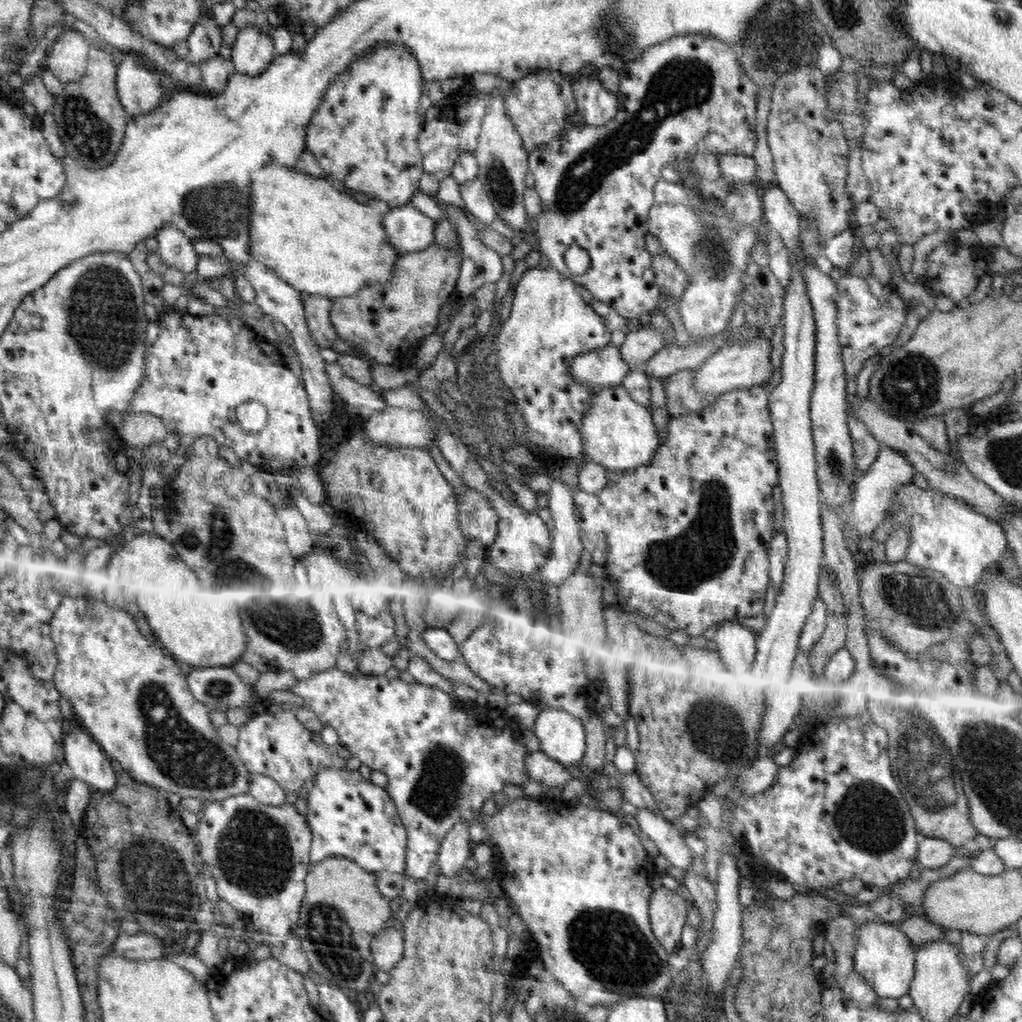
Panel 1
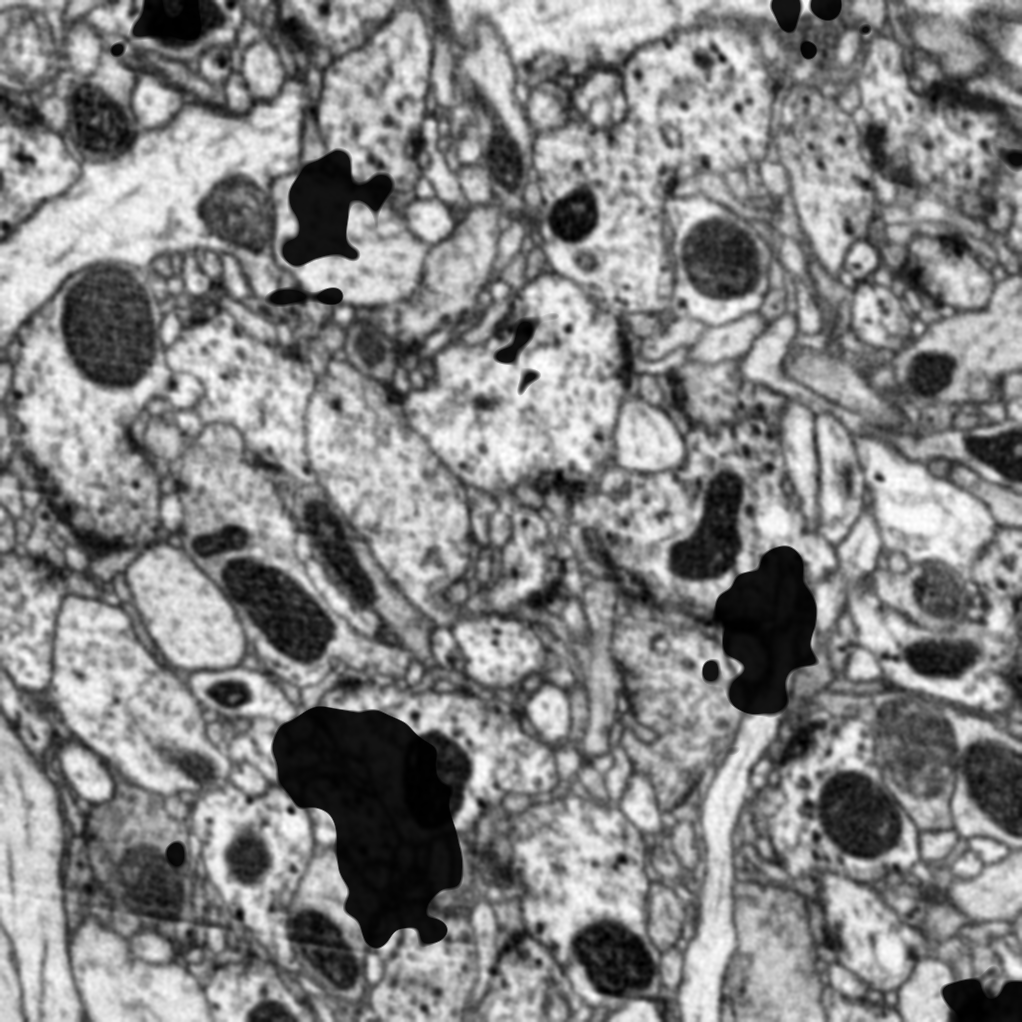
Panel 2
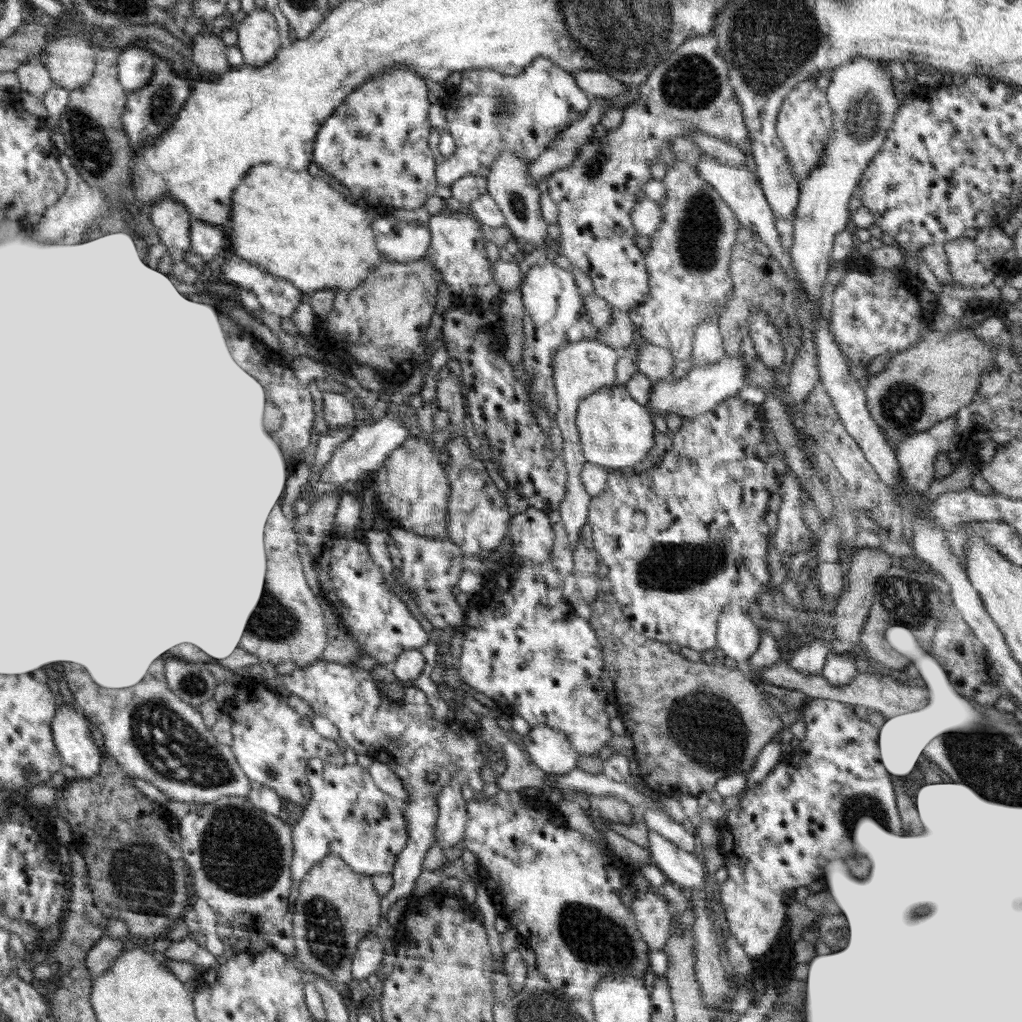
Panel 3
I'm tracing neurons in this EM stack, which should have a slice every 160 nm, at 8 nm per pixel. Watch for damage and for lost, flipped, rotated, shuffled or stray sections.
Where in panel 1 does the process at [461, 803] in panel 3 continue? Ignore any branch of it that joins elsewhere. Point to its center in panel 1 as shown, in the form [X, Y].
[455, 851]

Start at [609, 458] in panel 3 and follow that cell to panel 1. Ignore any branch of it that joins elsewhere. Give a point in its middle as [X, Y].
[619, 434]

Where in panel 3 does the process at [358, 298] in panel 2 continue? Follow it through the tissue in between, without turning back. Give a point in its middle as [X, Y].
[297, 227]

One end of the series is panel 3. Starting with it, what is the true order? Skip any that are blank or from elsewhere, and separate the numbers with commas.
3, 1, 2

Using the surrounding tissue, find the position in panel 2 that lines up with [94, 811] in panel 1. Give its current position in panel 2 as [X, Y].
[86, 810]

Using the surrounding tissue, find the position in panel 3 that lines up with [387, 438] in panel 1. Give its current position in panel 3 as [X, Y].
[395, 439]

